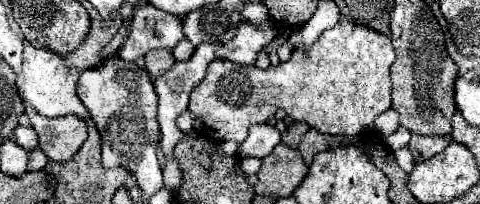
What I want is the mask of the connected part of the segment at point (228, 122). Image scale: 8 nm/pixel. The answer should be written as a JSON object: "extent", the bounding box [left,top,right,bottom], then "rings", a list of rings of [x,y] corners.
{"extent":[188,18,394,142],"rings":[[[340,18],[336,26],[324,30],[312,46],[300,46],[292,52],[288,62],[260,70],[256,66],[240,66],[228,60],[214,60],[208,66],[206,78],[190,94],[188,110],[194,116],[194,132],[200,136],[224,142],[244,142],[252,124],[266,122],[278,108],[284,108],[292,120],[306,122],[322,134],[356,136],[366,128],[374,128],[374,118],[390,108],[390,66],[394,62],[394,48],[388,36],[380,36],[368,26],[360,26],[348,18]]]}

